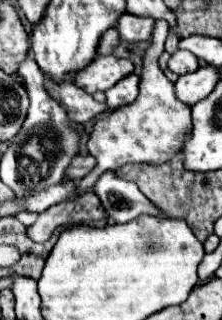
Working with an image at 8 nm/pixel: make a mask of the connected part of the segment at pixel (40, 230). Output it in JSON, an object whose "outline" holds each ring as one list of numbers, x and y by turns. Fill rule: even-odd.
{"outline":[[87,191,85,195,79,195,75,199,67,199,63,203,57,203,55,207,49,207,43,211,35,225,31,225,29,237,37,243,47,241,57,227,69,227,73,223,79,223,83,219,105,219,105,209,101,207,99,197,93,191]]}

